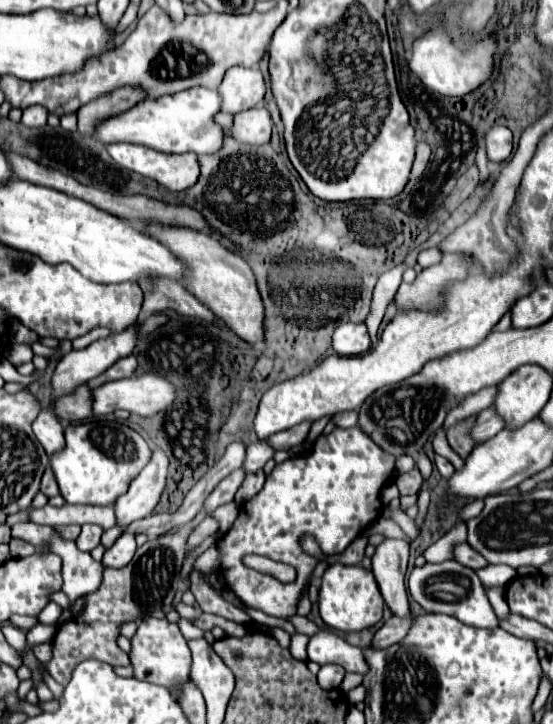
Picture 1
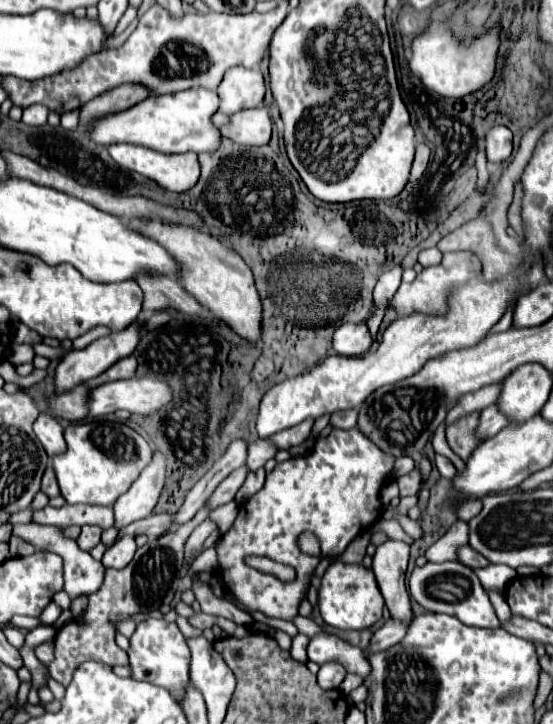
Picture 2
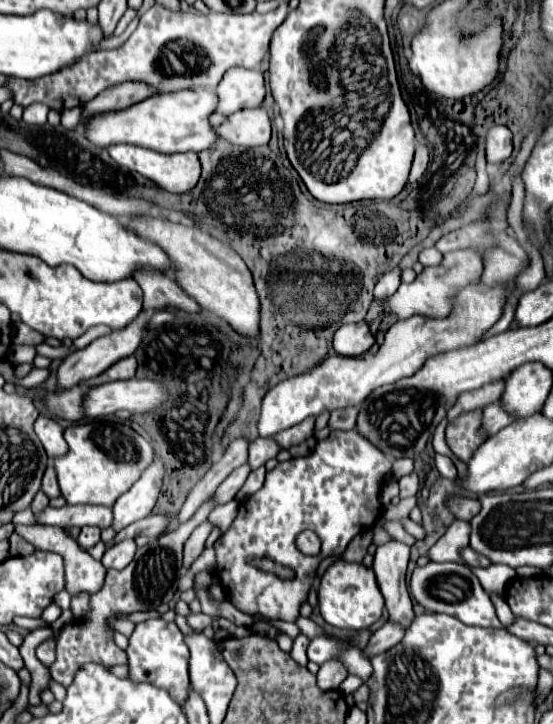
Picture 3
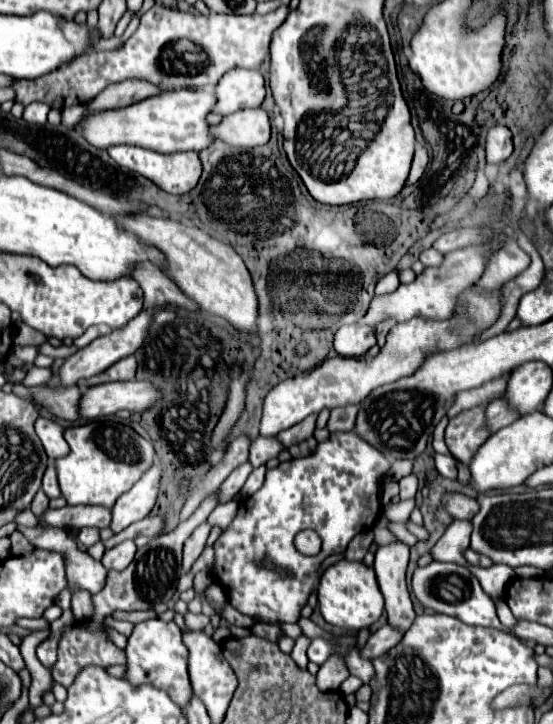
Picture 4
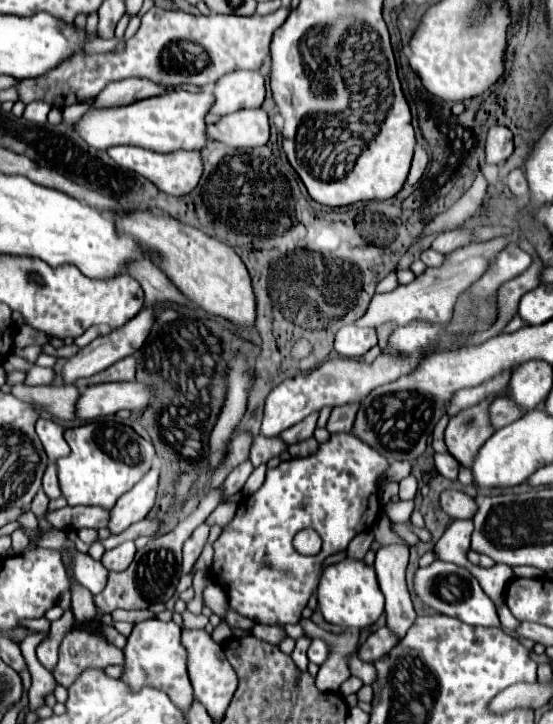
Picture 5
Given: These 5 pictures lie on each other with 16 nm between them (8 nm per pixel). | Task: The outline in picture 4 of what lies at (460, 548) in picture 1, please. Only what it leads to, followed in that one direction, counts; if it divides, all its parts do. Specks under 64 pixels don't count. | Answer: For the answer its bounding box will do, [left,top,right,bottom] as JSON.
[464,548,492,568]

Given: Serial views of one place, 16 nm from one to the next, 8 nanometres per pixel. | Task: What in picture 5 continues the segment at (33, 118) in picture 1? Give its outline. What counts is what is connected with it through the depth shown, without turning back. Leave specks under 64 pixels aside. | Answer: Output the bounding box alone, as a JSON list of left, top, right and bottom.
[24,102,50,124]

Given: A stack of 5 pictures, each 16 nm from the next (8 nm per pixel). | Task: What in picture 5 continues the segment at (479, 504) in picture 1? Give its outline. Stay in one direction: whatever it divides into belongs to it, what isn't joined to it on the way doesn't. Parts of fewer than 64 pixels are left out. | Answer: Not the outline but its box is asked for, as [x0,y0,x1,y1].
[440,490,478,520]

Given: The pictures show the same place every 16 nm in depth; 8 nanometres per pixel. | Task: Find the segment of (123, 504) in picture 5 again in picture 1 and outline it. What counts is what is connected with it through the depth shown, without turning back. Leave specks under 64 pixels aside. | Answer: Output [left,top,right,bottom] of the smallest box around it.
[114,444,168,526]

